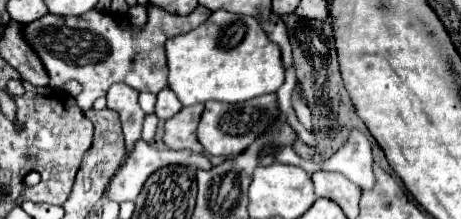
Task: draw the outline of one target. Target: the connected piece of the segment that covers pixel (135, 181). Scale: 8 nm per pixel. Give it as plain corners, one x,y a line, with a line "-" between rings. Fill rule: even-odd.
136,141
132,147
130,157
122,163
118,173
114,175
108,197
116,203
122,201
134,201
138,193
142,191
146,179
168,165
186,165
186,167
196,167
196,169
210,169
212,163
204,155
196,155
190,151
172,151
172,149
156,149
148,145
146,141

